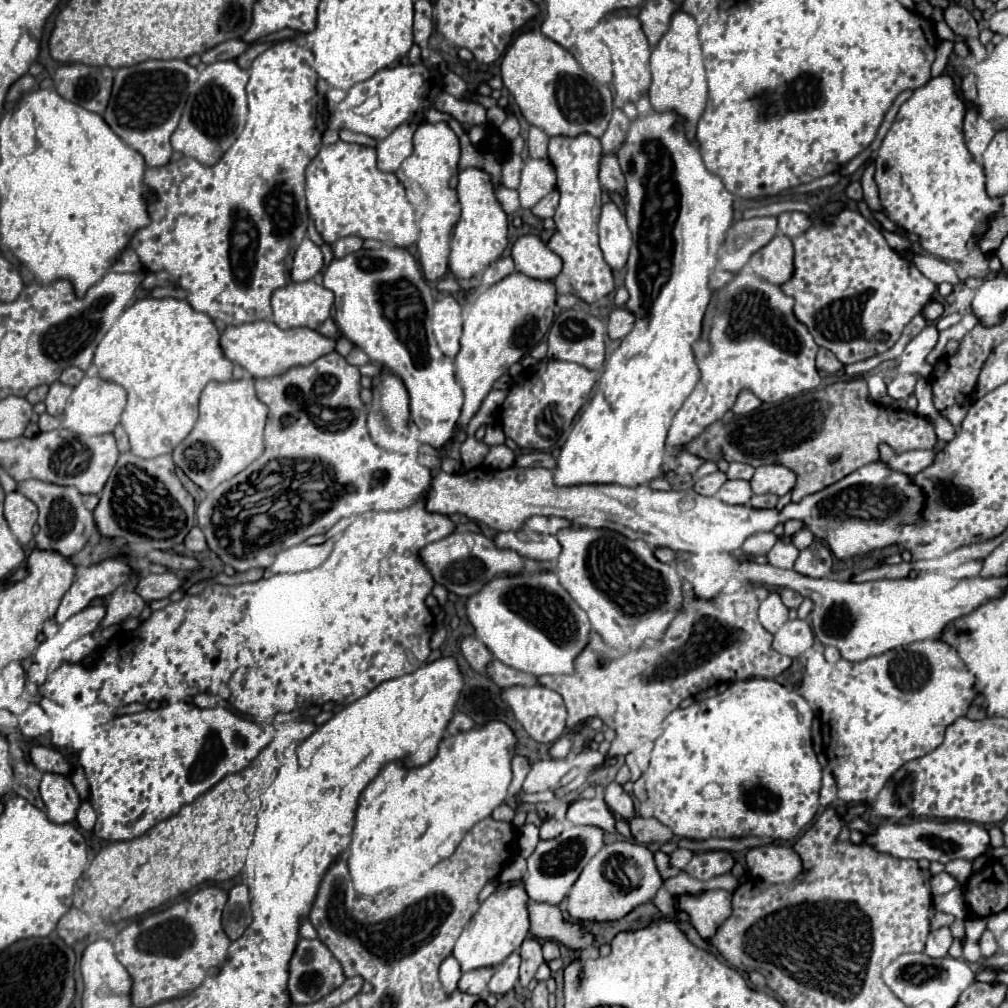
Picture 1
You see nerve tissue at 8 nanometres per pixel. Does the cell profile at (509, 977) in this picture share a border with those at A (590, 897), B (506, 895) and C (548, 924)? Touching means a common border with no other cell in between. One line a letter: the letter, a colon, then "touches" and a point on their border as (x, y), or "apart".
A: apart
B: touches (506, 958)
C: apart

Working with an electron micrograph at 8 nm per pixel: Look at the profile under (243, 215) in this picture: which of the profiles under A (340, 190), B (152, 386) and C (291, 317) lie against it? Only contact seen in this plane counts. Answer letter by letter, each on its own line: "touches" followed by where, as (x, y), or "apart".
A: touches (305, 176)
B: touches (196, 310)
C: touches (272, 294)

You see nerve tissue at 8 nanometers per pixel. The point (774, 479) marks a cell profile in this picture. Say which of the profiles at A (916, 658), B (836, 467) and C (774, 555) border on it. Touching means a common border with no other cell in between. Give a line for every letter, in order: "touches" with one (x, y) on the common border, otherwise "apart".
A: apart
B: touches (780, 465)
C: apart

